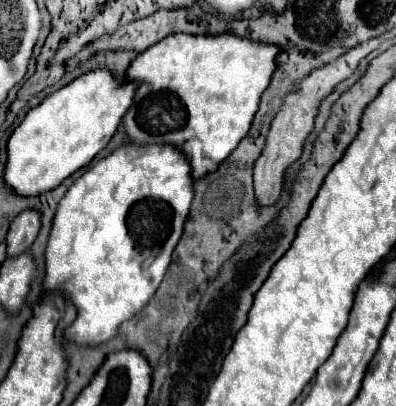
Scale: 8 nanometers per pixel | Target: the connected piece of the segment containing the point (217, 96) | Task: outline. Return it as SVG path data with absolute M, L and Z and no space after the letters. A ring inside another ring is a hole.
M173 33L141 51L129 65L123 81L135 81L137 91L131 109L123 117L127 141L133 145L173 145L181 149L191 165L193 181L215 171L239 145L257 113L261 93L273 75L277 47L241 39L237 35L185 35Z

